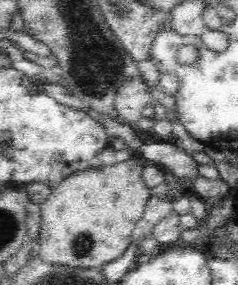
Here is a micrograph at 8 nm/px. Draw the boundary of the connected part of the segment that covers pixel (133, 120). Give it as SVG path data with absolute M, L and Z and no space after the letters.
M140 77L126 79L118 87L115 95L115 114L120 124L136 127L142 112L152 105L152 98L147 91L147 85Z

